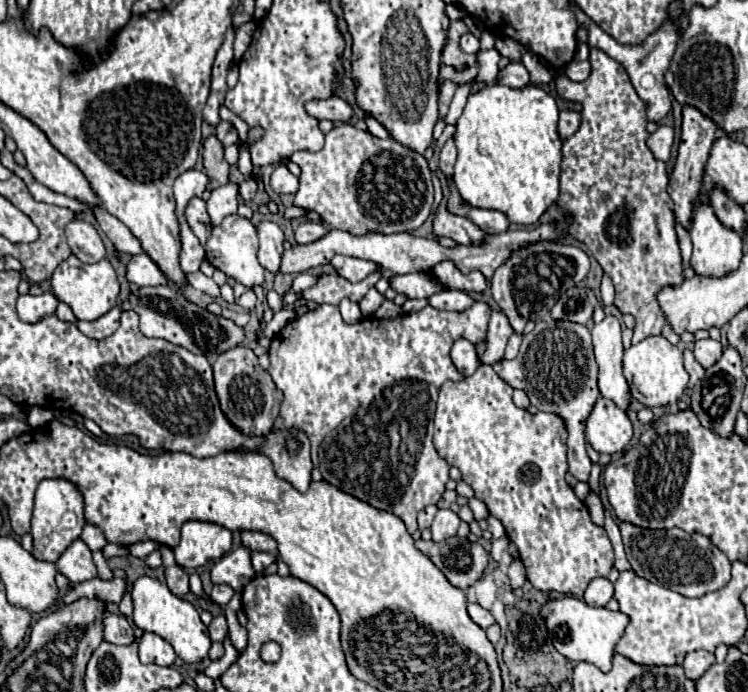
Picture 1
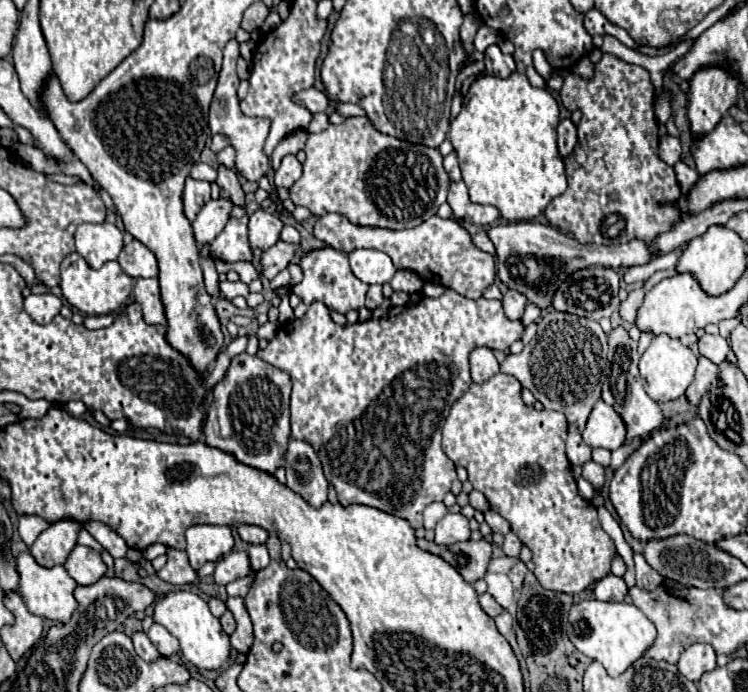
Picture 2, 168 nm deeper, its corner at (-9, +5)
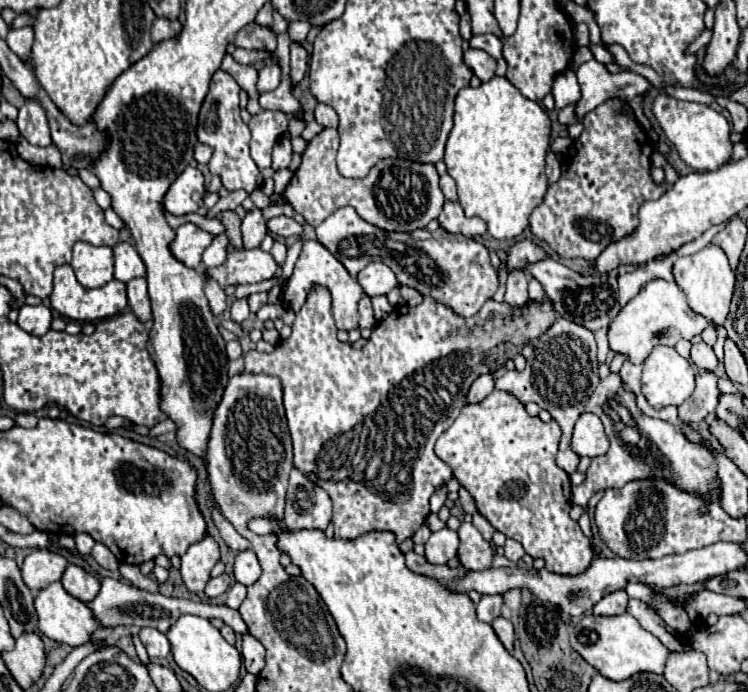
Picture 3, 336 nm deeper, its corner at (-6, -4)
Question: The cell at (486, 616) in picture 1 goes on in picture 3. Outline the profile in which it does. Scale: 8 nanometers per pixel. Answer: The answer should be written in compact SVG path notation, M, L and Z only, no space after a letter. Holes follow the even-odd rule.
M482 596L480 602L476 604L476 614L478 620L482 622L492 622L494 618L500 616L500 608L502 608L502 596Z

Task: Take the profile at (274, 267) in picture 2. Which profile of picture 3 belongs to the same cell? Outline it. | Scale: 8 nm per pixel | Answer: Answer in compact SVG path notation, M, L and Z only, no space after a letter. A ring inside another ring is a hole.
M260 248L256 250L228 250L228 258L224 264L216 268L206 268L204 278L216 280L222 288L238 286L238 284L254 284L274 276L278 264L274 262L270 252Z

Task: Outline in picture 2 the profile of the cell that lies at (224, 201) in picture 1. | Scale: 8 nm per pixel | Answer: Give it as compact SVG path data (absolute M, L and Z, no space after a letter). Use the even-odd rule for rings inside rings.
M219 197L219 199L211 199L209 203L203 205L201 213L197 215L197 219L193 221L193 233L195 233L195 241L199 245L211 243L227 225L229 215L231 215L231 201Z

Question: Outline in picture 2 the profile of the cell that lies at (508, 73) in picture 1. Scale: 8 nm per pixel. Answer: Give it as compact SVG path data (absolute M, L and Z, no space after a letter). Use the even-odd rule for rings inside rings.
M494 44L485 49L485 71L487 75L507 79L511 73L515 73L515 59L511 55L503 55L499 46Z

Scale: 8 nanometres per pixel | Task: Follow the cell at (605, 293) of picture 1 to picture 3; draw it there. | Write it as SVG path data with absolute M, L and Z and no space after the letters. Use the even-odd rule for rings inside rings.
M658 94L652 100L652 114L656 116L662 132L666 138L674 144L680 158L694 170L718 170L722 164L730 160L732 142L730 142L730 124L728 120L716 112L710 106L696 104L696 102L684 102L670 98L666 94Z

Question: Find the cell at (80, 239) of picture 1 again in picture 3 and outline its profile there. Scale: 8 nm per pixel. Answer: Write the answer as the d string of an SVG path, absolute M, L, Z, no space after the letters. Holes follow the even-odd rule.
M78 242L74 246L70 266L74 268L74 274L84 288L100 288L114 280L114 258L112 248L108 246Z

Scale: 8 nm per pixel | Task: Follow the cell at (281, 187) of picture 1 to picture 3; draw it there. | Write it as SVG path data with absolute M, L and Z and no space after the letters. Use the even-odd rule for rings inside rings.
M282 136L282 138L274 144L274 150L272 150L272 168L274 168L274 170L284 170L284 168L288 168L290 160L292 160L290 138L288 138L288 136Z

